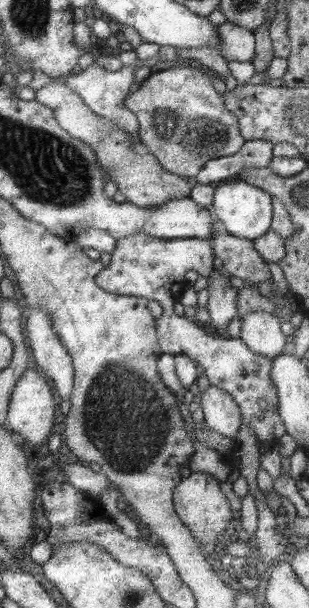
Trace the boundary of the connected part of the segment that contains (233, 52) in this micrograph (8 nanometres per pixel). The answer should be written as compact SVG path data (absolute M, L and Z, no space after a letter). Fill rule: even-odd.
M229 23L217 26L217 38L221 57L225 62L250 62L254 55L254 33Z

